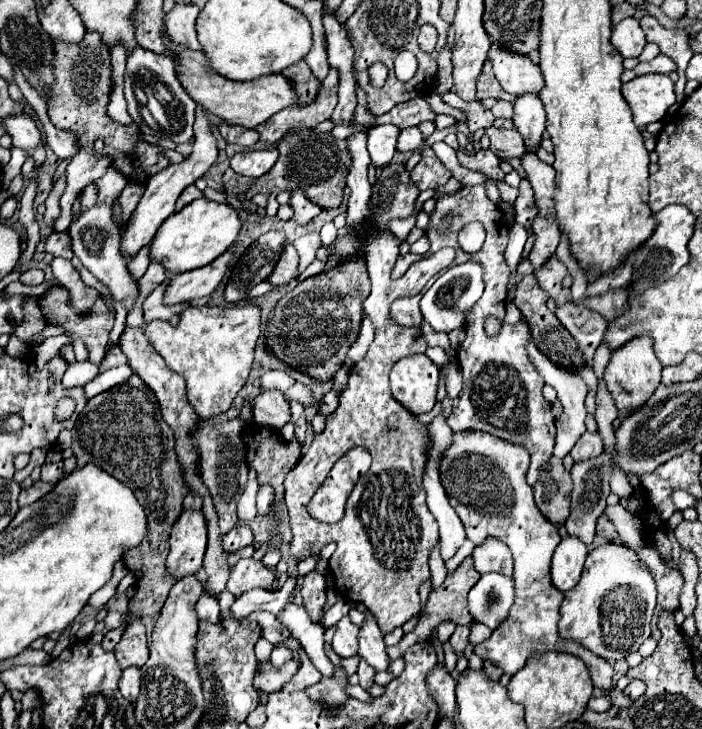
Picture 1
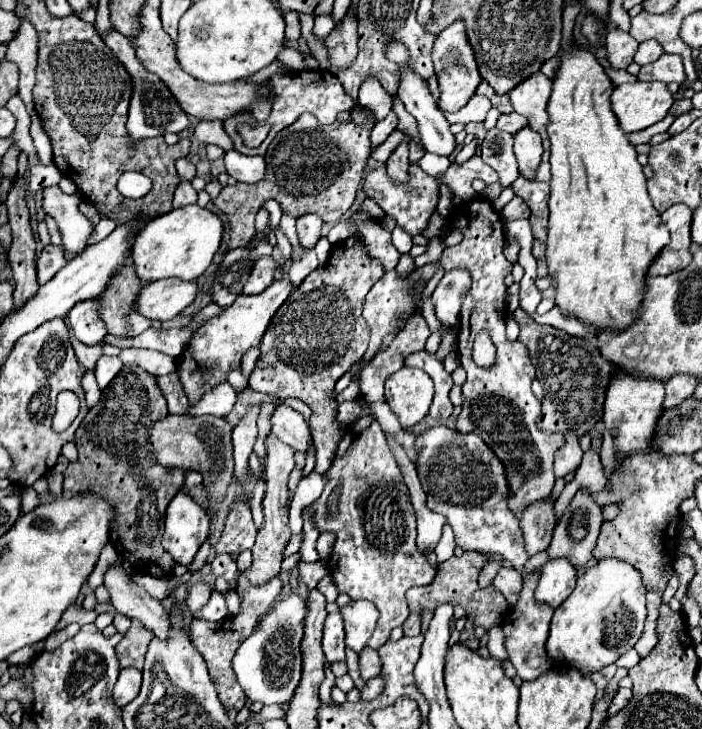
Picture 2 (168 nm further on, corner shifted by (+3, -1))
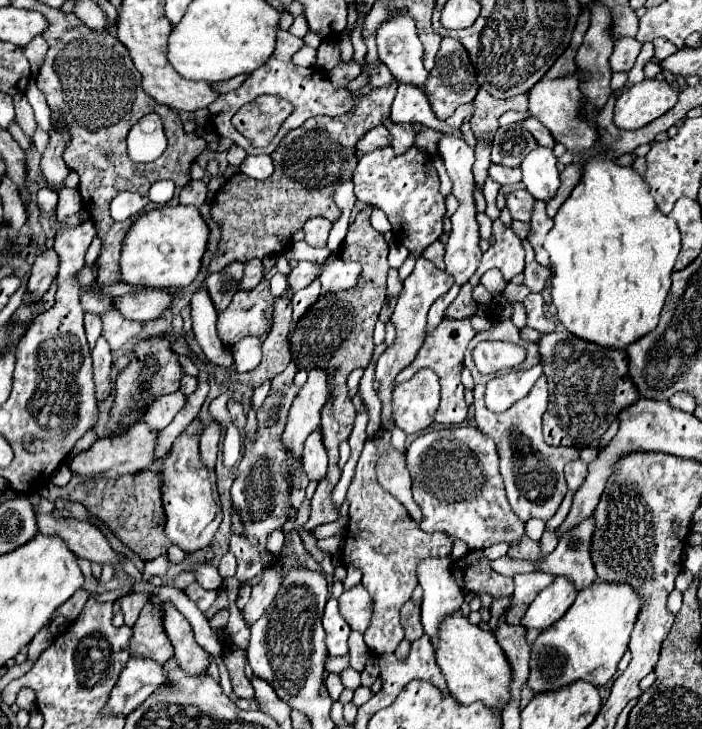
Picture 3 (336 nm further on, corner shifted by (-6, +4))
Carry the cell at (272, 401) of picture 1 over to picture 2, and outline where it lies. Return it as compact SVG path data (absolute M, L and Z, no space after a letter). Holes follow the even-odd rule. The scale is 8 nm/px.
M278 405L278 409L274 411L272 433L276 437L280 437L280 441L290 445L294 451L308 453L308 449L312 445L312 435L310 435L308 423L304 421L304 417L300 413L296 413L294 409L290 409L286 405Z

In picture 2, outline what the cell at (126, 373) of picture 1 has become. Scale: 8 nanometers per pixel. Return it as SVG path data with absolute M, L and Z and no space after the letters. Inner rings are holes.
M108 355L100 357L100 361L98 361L98 365L96 365L96 371L94 371L100 389L104 389L104 387L114 379L114 375L116 375L120 369L122 369L122 363L120 363L118 357L108 357Z

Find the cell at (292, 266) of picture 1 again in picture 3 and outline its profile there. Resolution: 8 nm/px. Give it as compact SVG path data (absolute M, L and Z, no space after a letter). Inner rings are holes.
M259 258L245 262L245 276L241 280L241 290L253 290L263 280L263 262Z

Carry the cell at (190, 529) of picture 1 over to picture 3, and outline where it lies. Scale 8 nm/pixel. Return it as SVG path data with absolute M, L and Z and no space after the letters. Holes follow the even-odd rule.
M195 418L185 428L185 432L181 432L177 436L177 440L173 442L173 448L167 454L165 464L161 468L161 472L163 472L163 508L165 508L165 516L167 516L165 534L173 544L177 544L187 554L205 548L211 542L211 538L221 522L219 504L213 494L215 472L209 472L199 460L201 430L203 430L201 422L199 422L199 418Z

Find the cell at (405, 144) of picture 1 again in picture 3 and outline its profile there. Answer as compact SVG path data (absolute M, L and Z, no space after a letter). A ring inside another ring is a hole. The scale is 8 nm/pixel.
M377 126L371 132L367 132L367 136L363 140L359 140L357 150L359 152L373 152L373 150L381 150L391 146L391 134L385 126Z

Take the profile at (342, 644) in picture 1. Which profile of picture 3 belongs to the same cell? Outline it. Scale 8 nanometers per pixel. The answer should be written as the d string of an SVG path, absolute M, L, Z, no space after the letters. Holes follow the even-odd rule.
M329 598L325 606L325 616L323 616L323 628L327 632L327 650L329 656L343 656L349 652L347 638L349 638L349 624L345 618L339 614L339 604L335 598Z

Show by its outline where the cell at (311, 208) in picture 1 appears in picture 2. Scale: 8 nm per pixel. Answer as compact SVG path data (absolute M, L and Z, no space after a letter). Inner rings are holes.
M304 215L296 221L296 229L298 229L300 245L306 247L306 249L312 249L320 239L322 219L318 215Z

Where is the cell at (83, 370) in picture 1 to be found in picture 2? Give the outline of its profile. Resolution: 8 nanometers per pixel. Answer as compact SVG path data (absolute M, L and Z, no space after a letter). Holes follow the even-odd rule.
M86 371L82 381L84 381L84 391L86 391L86 403L96 405L98 399L100 399L100 389L98 389L98 383L96 383L94 373L92 371Z

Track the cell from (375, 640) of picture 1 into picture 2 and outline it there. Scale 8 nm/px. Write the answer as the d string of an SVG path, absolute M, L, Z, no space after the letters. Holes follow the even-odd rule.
M350 601L340 607L346 631L346 645L360 653L378 621L378 609L370 601Z

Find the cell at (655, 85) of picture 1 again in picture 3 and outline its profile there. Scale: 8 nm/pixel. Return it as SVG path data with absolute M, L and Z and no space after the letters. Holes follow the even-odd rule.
M643 80L617 98L613 122L625 130L637 130L663 116L677 104L677 90L665 80Z

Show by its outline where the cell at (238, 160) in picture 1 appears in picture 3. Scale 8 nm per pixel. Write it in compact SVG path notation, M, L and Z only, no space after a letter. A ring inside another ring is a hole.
M247 156L241 164L241 172L255 180L265 180L273 174L273 160L271 156Z

